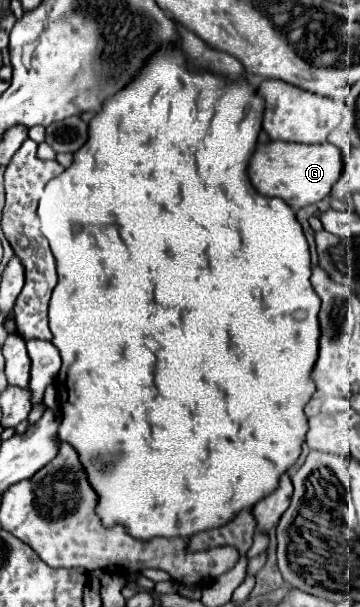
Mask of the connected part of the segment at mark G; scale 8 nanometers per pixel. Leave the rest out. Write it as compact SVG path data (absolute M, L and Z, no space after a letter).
M268 142L256 144L250 164L248 178L258 194L270 198L282 198L292 210L320 202L330 194L332 186L342 176L344 162L340 150L334 144L294 144L294 142Z

